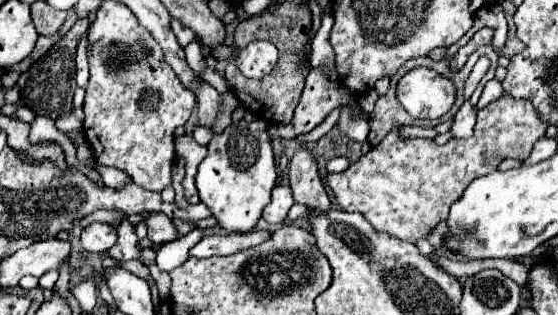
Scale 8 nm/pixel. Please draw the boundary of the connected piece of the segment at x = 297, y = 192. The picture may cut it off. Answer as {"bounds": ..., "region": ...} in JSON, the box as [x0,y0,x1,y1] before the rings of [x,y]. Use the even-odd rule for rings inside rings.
{"bounds":[288,150,330,212],"region":[[[298,150],[294,154],[294,158],[290,160],[288,176],[290,176],[290,188],[294,194],[294,202],[304,204],[316,212],[330,210],[330,200],[322,186],[320,176],[318,176],[316,160],[312,154]]]}

